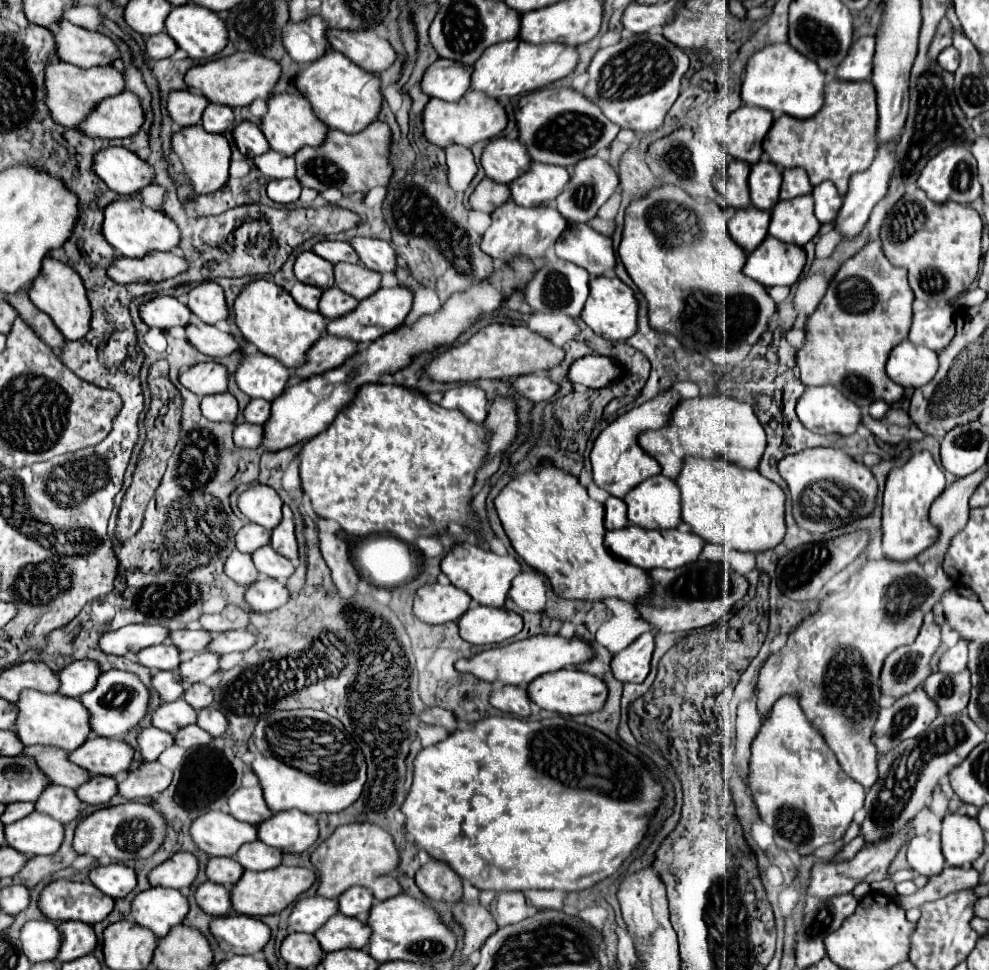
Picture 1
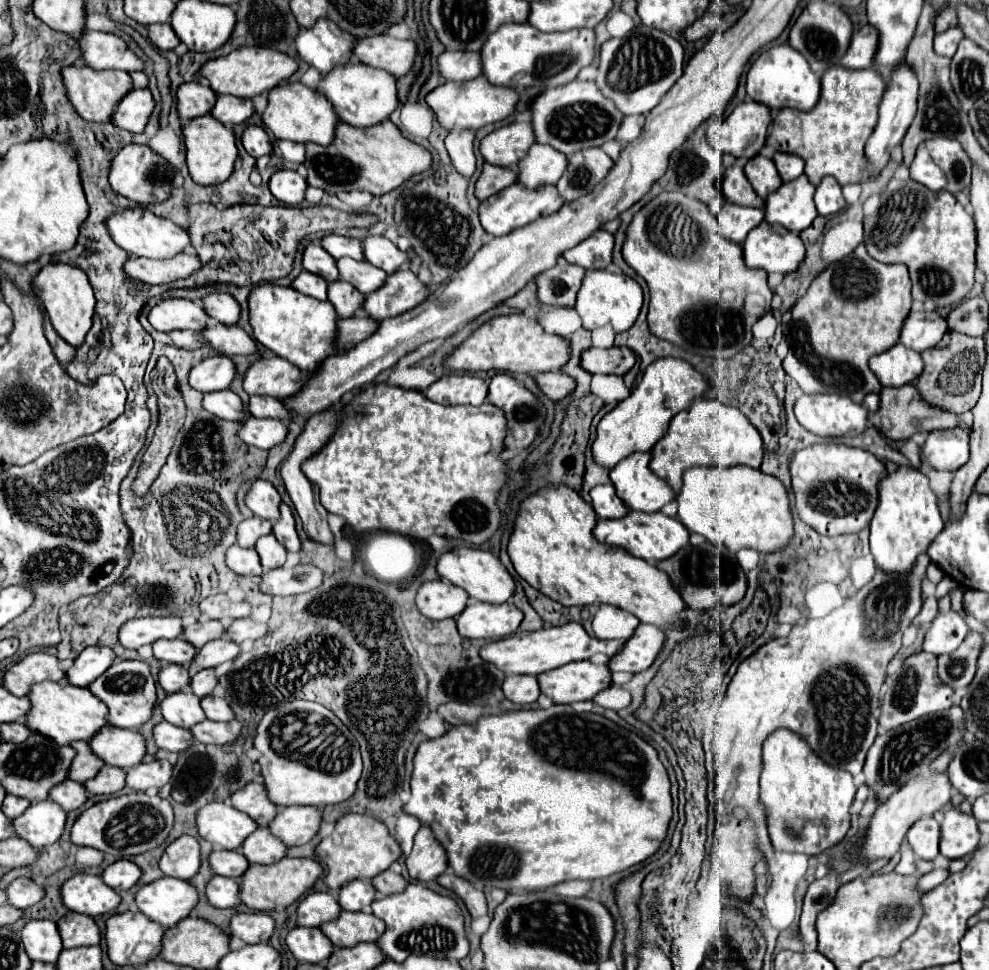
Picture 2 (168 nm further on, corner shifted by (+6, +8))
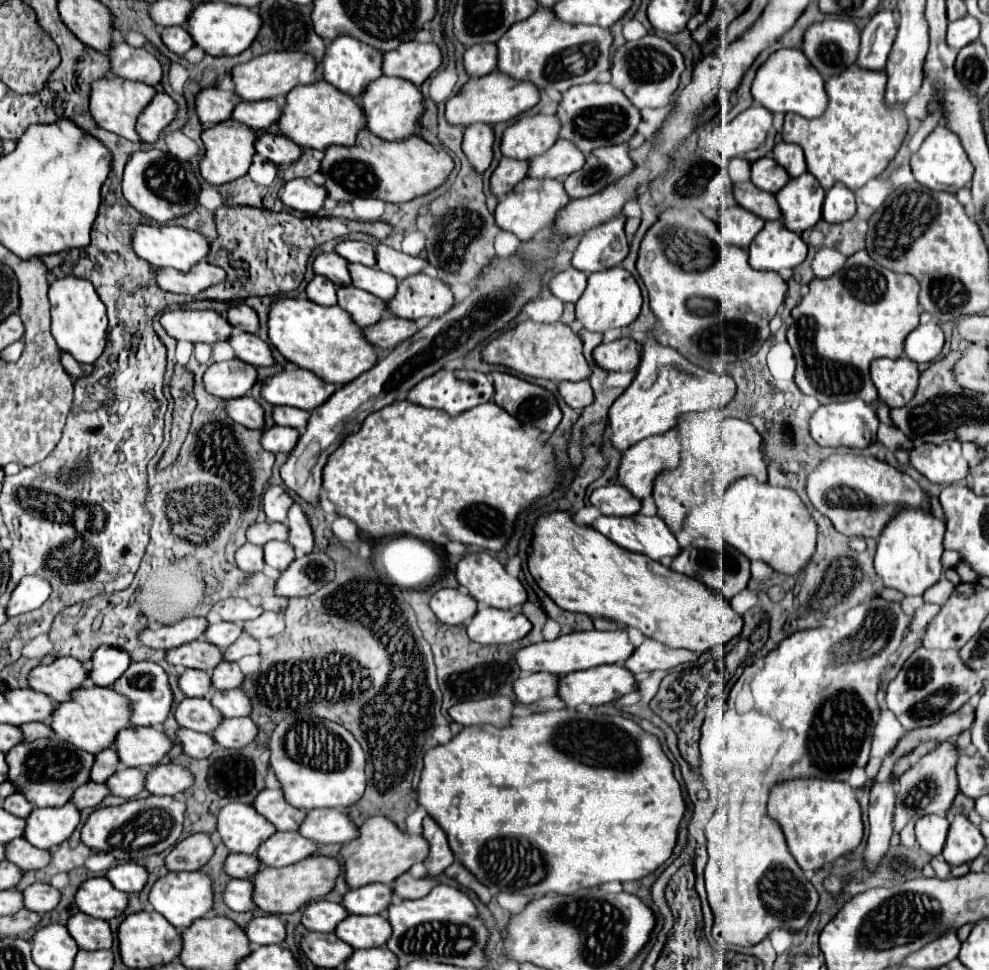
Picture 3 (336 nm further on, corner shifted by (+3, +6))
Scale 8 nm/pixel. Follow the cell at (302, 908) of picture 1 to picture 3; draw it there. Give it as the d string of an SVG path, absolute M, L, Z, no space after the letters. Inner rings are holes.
M317 900L311 902L303 912L303 926L313 932L333 932L335 926L347 916L347 910L341 904Z

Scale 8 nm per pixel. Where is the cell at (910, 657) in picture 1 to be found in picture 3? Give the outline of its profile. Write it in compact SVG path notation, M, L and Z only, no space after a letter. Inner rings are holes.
M941 578L937 584L933 584L933 586L923 594L923 600L929 602L929 604L945 604L947 598L951 596L953 588L955 588L955 586L953 586L947 578Z

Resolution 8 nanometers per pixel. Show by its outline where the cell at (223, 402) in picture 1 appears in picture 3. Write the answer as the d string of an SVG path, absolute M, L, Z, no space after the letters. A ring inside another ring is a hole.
M249 396L231 398L225 402L229 418L247 428L263 428L263 408Z

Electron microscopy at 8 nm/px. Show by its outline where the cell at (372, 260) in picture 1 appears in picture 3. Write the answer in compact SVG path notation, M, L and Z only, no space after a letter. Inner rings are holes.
M385 244L375 246L375 256L377 256L377 268L387 274L393 274L397 280L417 274L423 266L427 266L427 260L409 256L409 254L399 252L391 246L385 246Z

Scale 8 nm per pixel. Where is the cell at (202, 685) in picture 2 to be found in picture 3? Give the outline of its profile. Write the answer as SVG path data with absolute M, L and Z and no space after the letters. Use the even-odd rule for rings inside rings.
M221 662L221 666L217 666L211 676L211 686L215 690L231 690L237 688L241 682L243 674L235 662Z

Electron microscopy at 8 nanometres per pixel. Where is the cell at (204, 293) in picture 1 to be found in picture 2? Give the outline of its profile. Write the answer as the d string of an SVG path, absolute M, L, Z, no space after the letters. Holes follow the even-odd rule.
M214 292L204 296L204 306L206 314L222 324L232 326L240 320L240 304L226 292Z

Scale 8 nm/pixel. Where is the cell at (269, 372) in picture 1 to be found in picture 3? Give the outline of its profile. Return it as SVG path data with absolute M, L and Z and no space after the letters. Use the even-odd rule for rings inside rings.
M303 368L281 370L265 378L261 384L261 396L269 404L287 404L309 412L321 406L335 390L333 384L323 382Z

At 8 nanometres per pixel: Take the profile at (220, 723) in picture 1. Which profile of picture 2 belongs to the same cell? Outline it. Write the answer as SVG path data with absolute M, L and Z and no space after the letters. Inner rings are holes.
M206 696L202 698L202 708L208 716L208 720L218 720L218 722L228 722L234 718L234 710L222 696Z

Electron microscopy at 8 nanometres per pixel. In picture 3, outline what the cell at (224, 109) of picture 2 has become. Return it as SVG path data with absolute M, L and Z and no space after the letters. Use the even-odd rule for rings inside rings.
M259 100L259 102L239 102L231 114L233 120L247 124L253 130L265 130L277 122L281 116L281 106L273 100Z

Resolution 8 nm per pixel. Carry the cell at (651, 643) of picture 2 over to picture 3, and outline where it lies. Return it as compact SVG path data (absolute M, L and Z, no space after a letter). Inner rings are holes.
M645 638L645 642L633 650L633 654L625 660L625 668L633 674L637 672L653 672L653 670L671 670L677 664L697 660L695 652L683 648L669 648L663 642L653 638Z

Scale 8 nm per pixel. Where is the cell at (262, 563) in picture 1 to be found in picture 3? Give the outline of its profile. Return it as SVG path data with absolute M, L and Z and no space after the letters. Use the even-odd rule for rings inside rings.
M267 542L265 546L265 562L273 568L277 568L279 572L283 572L289 562L293 562L295 554L293 554L293 546L289 546L289 542Z

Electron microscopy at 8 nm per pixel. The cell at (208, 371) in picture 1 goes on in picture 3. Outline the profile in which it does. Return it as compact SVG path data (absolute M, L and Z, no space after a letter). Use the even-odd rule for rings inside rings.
M241 360L211 364L203 376L205 390L217 398L229 400L245 396L257 380L257 370Z

